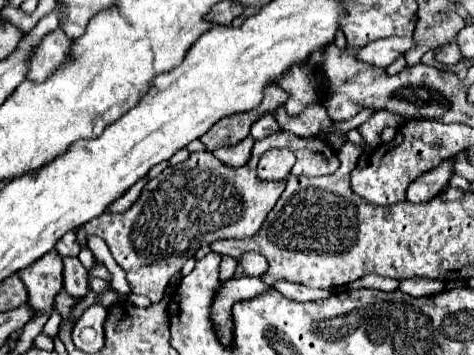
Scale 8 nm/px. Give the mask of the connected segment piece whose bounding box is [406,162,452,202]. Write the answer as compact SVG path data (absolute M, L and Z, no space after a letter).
M442 162L438 168L432 168L424 176L420 176L418 180L410 182L410 186L406 190L406 198L410 202L424 202L424 200L434 198L448 184L450 174L452 174L452 164Z

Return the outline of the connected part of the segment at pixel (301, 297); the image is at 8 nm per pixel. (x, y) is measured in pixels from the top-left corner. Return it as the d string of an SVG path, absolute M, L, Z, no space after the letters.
M280 282L274 288L286 298L296 302L312 302L312 300L322 300L330 296L330 290L314 290L314 288L306 288L302 284L292 284L292 282Z

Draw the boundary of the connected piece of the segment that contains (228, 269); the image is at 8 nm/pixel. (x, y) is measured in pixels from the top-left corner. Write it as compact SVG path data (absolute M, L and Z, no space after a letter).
M224 256L222 258L222 264L220 264L220 280L222 282L232 280L234 278L234 272L236 272L236 266L238 266L238 262L232 260L232 256Z

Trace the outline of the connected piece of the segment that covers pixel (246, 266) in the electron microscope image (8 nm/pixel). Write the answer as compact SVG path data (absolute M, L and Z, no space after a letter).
M246 252L242 256L242 268L238 268L236 274L258 274L262 276L268 268L268 262L264 256L260 254L254 254L254 252Z

